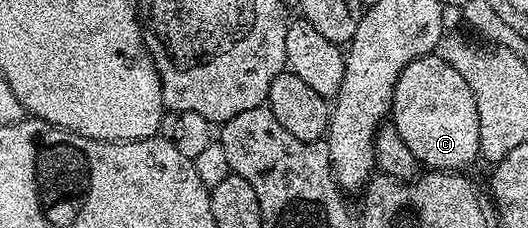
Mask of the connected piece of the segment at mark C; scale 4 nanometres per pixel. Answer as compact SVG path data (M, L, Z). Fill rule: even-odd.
M439 55L414 59L400 73L394 91L391 124L406 139L421 166L432 171L455 173L467 170L472 160L481 156L479 119L473 92L458 71Z

